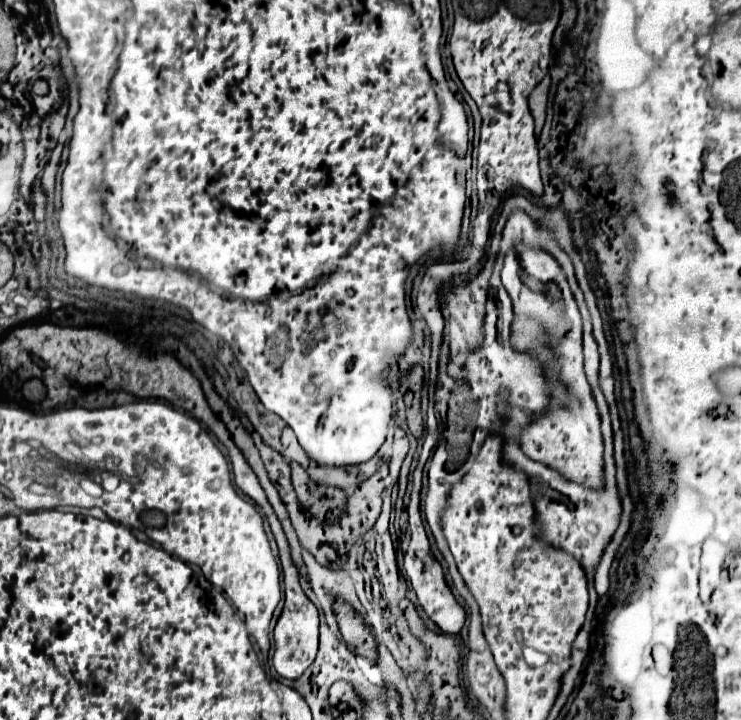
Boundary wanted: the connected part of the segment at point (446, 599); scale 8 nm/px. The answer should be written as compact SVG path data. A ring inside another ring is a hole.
M424 445L422 446L422 453L419 457L418 463L412 472L413 488L411 492L410 503L407 507L408 511L408 524L413 531L411 535L411 543L409 543L409 549L405 553L405 575L407 579L411 581L415 593L417 593L417 599L421 603L421 607L425 609L425 613L429 615L429 619L433 623L439 625L439 629L443 633L451 633L451 635L457 635L463 625L465 625L465 609L459 605L459 601L455 599L455 595L451 593L447 581L445 581L445 575L443 575L443 567L441 563L435 559L435 555L431 553L431 545L429 545L429 537L425 533L425 525L423 525L423 519L421 519L421 506L420 506L420 492L422 489L422 477L424 468Z

